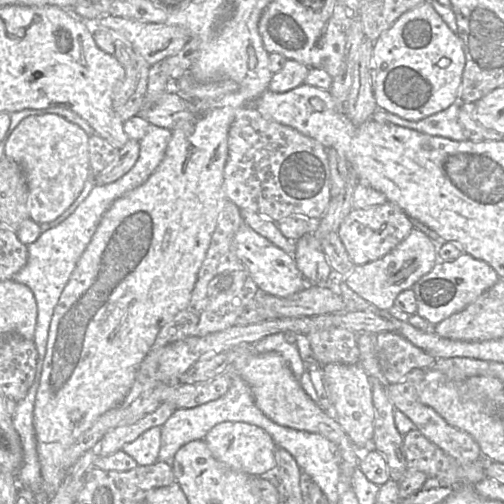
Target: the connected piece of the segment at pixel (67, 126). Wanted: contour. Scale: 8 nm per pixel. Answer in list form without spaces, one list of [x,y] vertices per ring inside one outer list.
[[[55,114],[24,118],[11,132],[4,154],[16,162],[24,173],[31,220],[38,224],[54,221],[78,198],[92,174],[88,139],[89,135],[79,126]]]

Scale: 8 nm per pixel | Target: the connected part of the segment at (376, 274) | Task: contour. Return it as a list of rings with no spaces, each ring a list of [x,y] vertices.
[[[413,228],[407,237],[385,256],[363,265],[355,265],[345,277],[344,283],[374,307],[389,310],[402,291],[411,289],[421,277],[433,269],[439,261],[437,250],[438,244],[424,232]]]

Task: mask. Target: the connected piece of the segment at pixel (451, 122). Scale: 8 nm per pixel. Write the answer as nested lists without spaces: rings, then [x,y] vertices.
[[[456,100],[447,109],[419,121],[406,120],[380,109],[375,112],[373,119],[388,121],[392,124],[432,136],[440,136],[456,141],[465,141],[467,138],[457,119],[458,110],[461,104],[462,103]]]

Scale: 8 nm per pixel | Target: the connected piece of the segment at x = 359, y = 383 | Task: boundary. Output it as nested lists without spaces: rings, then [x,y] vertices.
[[[329,363],[323,366],[324,386],[334,405],[335,419],[358,448],[363,448],[374,435],[375,408],[370,376],[360,365]]]

